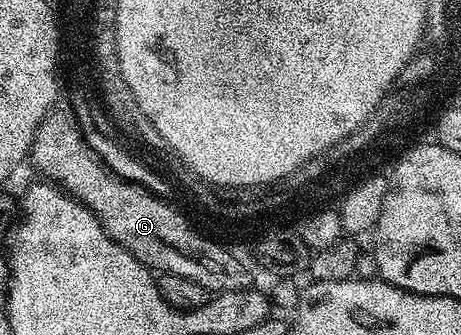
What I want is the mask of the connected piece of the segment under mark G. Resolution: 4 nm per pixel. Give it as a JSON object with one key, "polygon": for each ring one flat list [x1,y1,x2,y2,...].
{"polygon":[[53,112,36,129,30,166,32,162,33,168,40,173,37,175,55,182,70,197,88,206,104,226,104,231,149,269,163,266,226,292,242,290,249,285,248,267,235,253,225,253,224,245,219,242,191,236,181,211,167,206,163,197,156,197,146,189,138,190,136,183,120,178,87,146,80,127,69,122,59,112]]}

